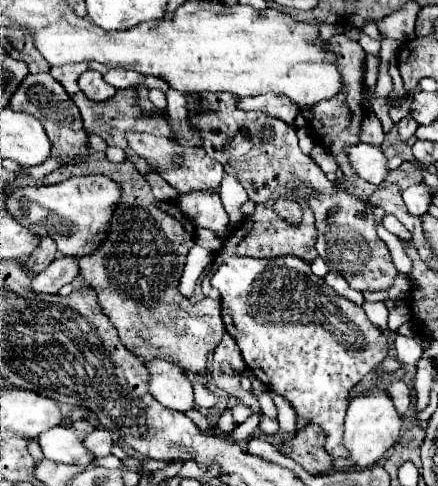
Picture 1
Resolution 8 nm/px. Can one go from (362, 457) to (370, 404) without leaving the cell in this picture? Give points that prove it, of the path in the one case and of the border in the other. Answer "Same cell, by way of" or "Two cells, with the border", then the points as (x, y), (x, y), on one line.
Same cell, by way of (363, 431)

